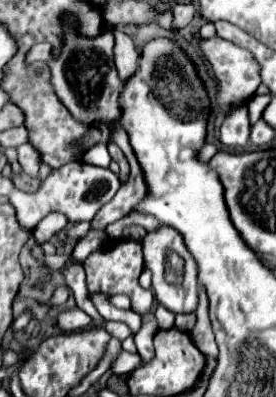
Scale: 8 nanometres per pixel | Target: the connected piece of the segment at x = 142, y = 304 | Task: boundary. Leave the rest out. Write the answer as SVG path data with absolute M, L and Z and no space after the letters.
M117 241L117 243L105 243L101 249L91 251L91 255L83 261L85 273L87 273L87 287L91 293L107 293L107 295L129 295L133 311L137 313L149 313L153 305L153 293L145 291L139 285L139 275L143 271L143 253L139 241Z

